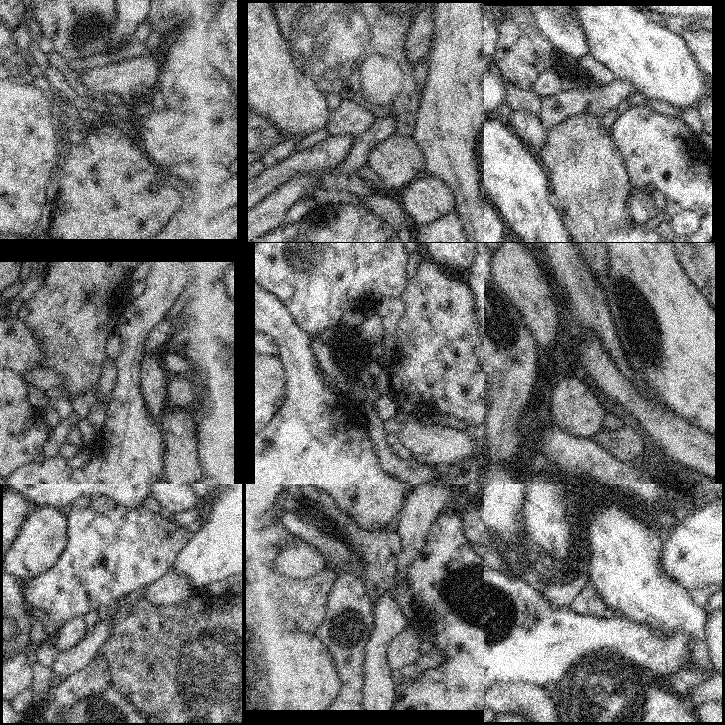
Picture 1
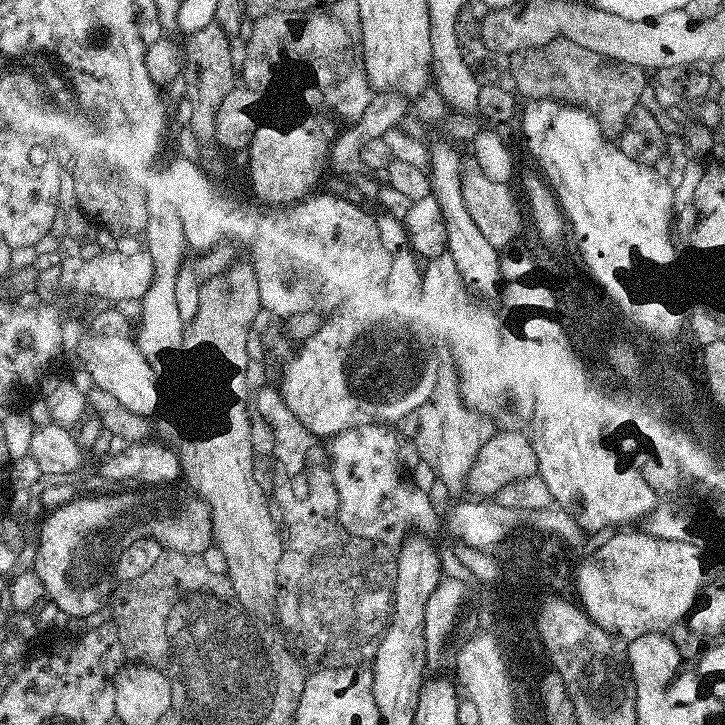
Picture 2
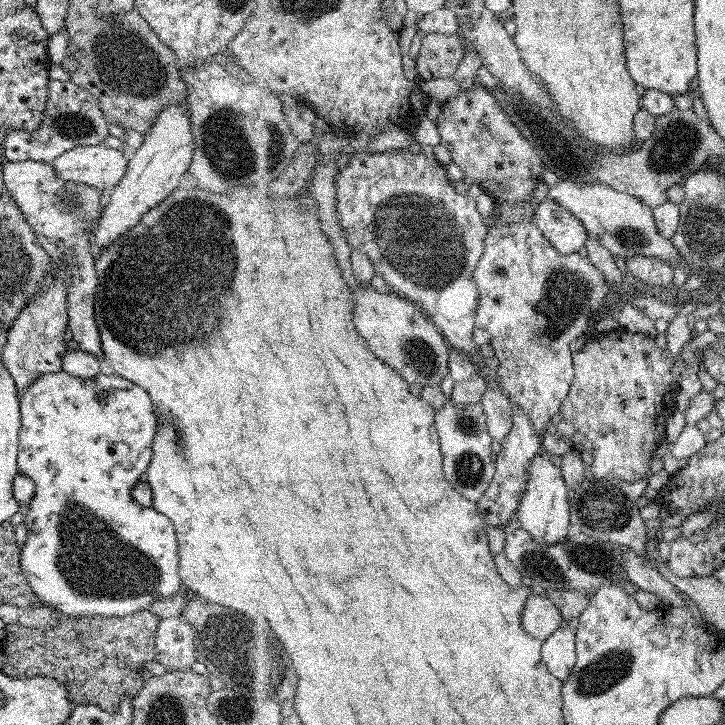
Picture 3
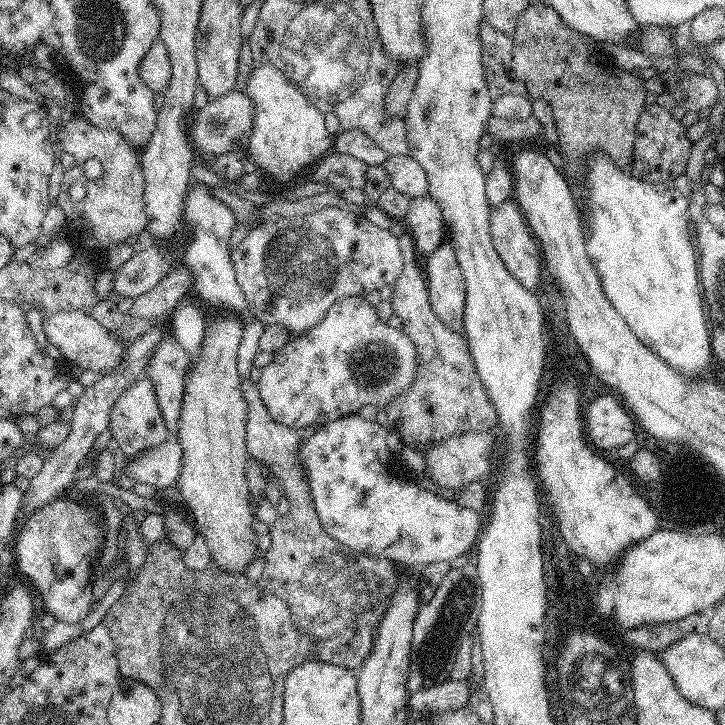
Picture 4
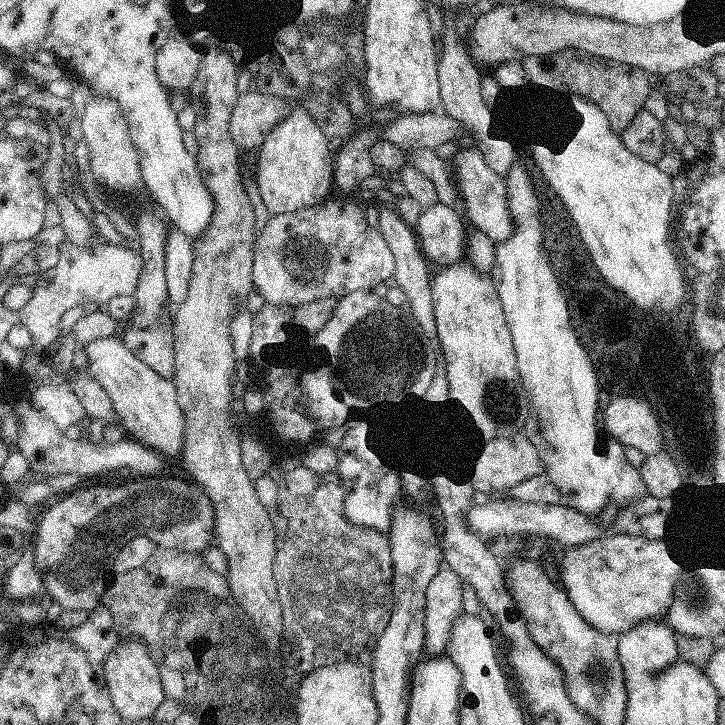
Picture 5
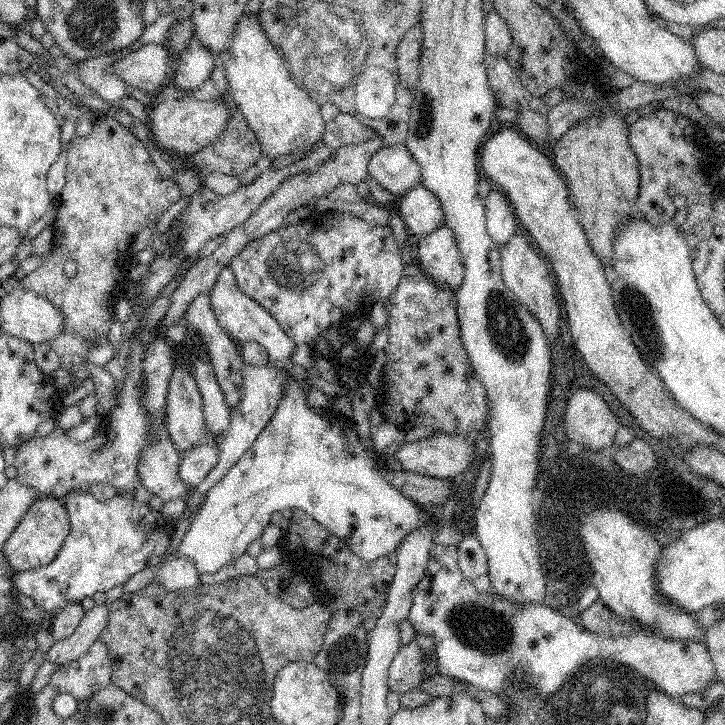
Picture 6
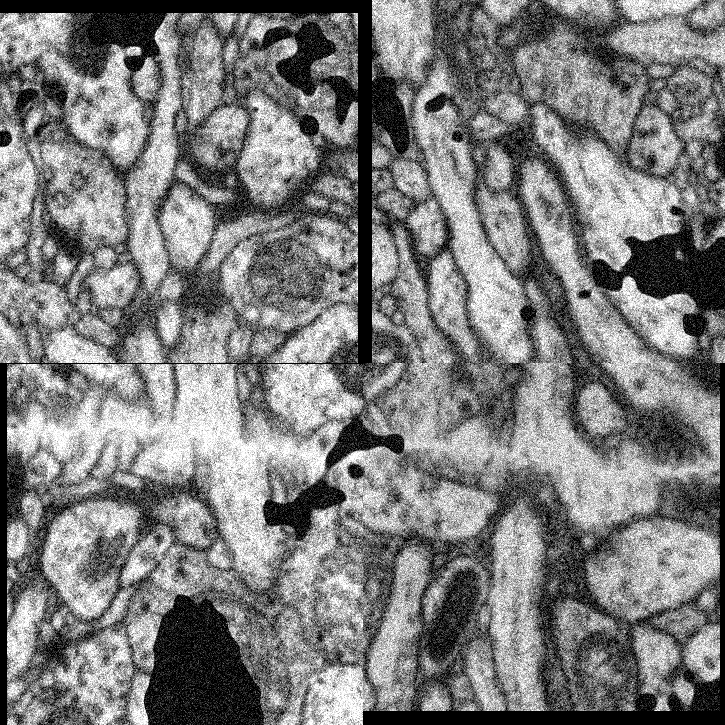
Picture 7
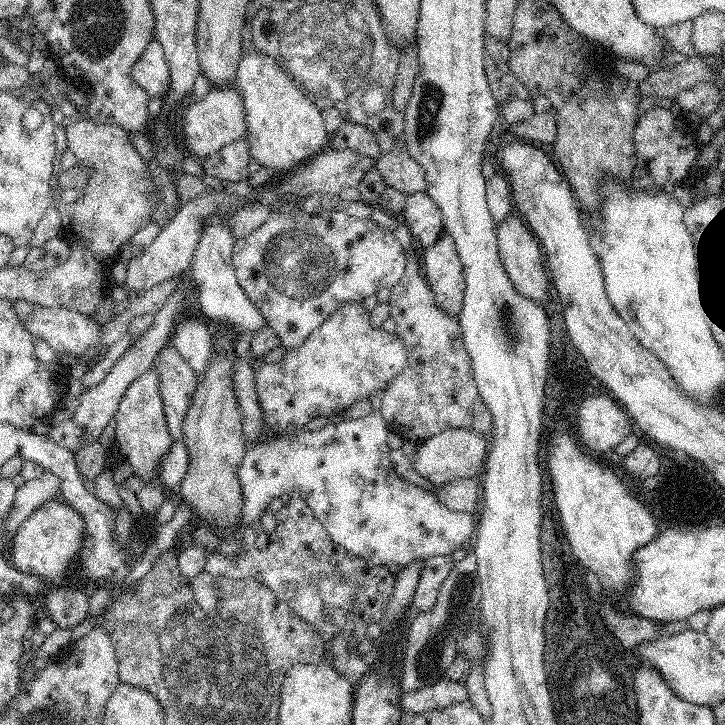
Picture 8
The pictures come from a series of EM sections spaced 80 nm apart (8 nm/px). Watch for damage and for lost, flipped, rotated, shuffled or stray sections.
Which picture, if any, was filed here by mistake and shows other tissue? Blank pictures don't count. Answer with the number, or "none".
3

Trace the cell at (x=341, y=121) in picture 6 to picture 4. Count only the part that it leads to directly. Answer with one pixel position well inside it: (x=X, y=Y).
(x=355, y=144)

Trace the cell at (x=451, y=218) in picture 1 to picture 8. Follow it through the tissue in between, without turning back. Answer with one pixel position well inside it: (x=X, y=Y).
(x=446, y=277)

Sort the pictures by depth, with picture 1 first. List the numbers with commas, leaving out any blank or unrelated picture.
1, 6, 8, 4, 7, 2, 5

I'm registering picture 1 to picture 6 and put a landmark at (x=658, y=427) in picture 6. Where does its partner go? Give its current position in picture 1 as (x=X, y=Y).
(x=646, y=416)

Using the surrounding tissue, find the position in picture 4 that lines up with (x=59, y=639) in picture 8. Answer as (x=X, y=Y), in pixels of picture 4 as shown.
(x=59, y=639)

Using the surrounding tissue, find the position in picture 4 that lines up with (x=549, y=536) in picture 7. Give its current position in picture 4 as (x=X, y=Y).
(x=544, y=550)

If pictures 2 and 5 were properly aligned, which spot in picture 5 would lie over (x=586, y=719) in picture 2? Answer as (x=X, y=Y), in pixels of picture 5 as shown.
(x=579, y=715)

